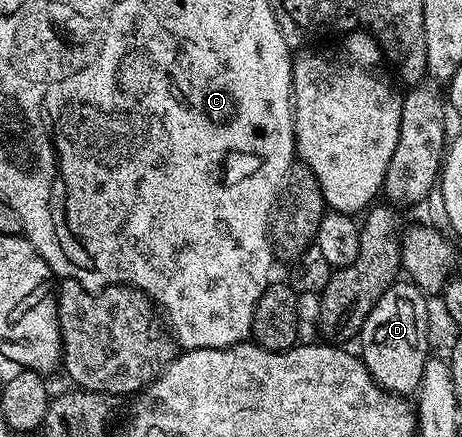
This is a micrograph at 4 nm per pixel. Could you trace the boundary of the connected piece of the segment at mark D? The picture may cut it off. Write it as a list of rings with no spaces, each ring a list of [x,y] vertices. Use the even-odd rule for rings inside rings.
[[[397,281],[370,309],[370,317],[362,325],[358,336],[358,354],[363,359],[372,379],[380,386],[381,391],[390,391],[394,395],[407,396],[407,391],[415,392],[422,381],[422,369],[430,357],[428,351],[428,301],[429,296],[411,281]]]

